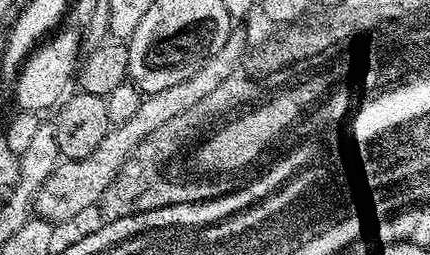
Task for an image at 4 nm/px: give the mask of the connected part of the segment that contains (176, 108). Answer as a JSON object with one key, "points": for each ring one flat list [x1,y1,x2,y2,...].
{"points":[[240,26,233,27,228,35,226,46,218,50,202,65,196,73,186,82,178,82,178,86,170,86,170,90,158,90,157,92,147,93,141,99,138,111,128,122,113,125,102,138,94,153,84,159,64,160,57,164,50,177,42,184,42,190,35,196,33,209,43,220,49,220,53,224,60,226,68,222,86,210,92,210,98,194,102,188,108,184,112,174,116,172,118,164,126,156,126,152,134,146,134,142,142,142,148,134,153,133,158,126,164,125,170,118,175,118,178,114,183,114,190,106,197,105,206,94,212,93,227,76,241,67,240,59,245,59,246,49,244,50,244,32]]}

